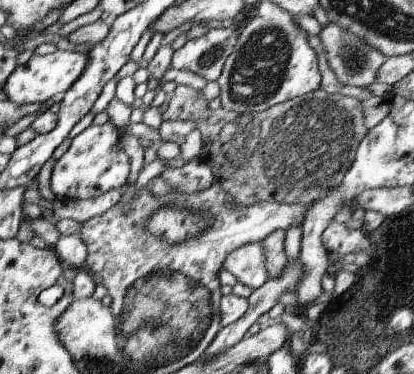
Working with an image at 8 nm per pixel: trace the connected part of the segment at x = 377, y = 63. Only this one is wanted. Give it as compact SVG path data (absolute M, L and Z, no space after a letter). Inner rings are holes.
M336 21L326 23L320 33L318 33L324 57L328 67L334 71L336 81L340 85L350 85L350 87L368 87L370 83L376 81L376 73L382 67L382 63L388 59L384 53L380 53L376 47L368 45L360 35L354 35L352 31L344 29L342 25L338 25Z

